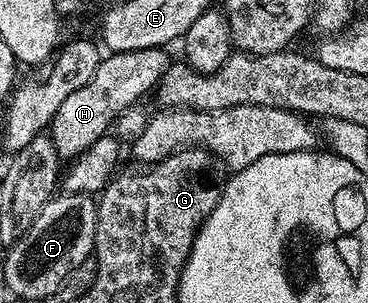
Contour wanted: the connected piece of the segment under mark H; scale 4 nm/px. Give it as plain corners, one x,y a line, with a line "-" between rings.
154,46
144,50
130,50
120,54
111,52
100,57
97,72
89,84
77,88
68,96
61,108
57,108
57,116
53,116
49,127
49,137
55,146
60,159
70,160
89,148
89,144
104,137
112,124
131,105
140,101
143,93
159,85
159,77
171,65
172,55
167,55
166,49

